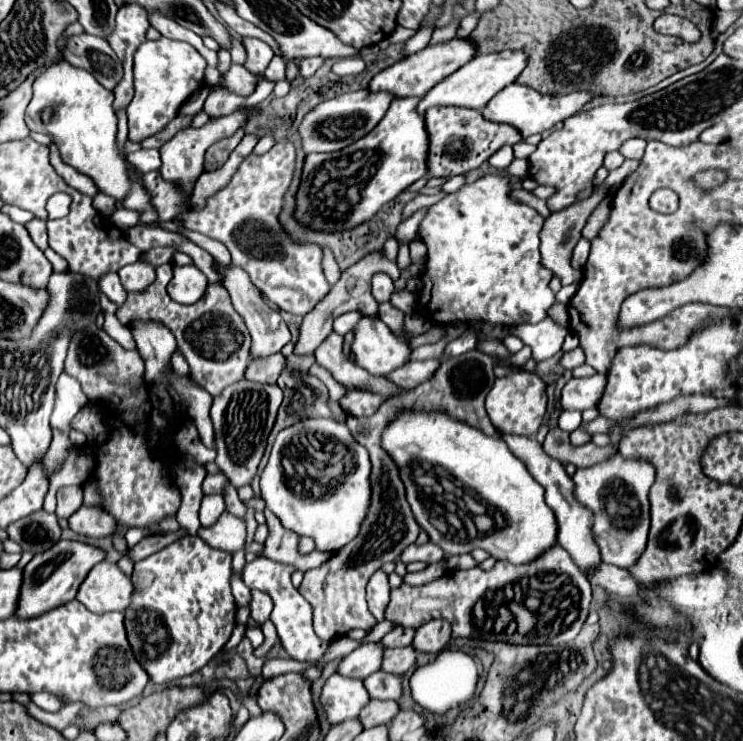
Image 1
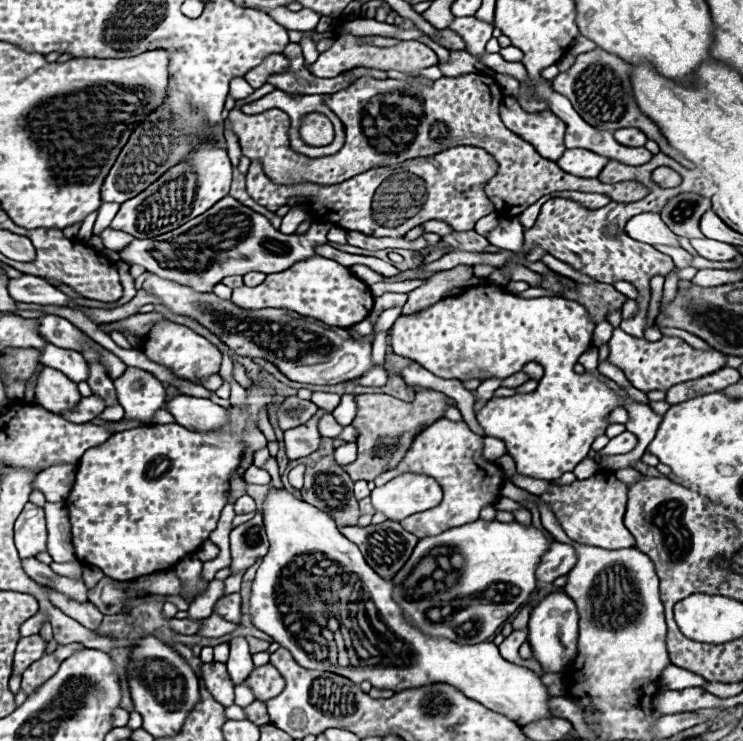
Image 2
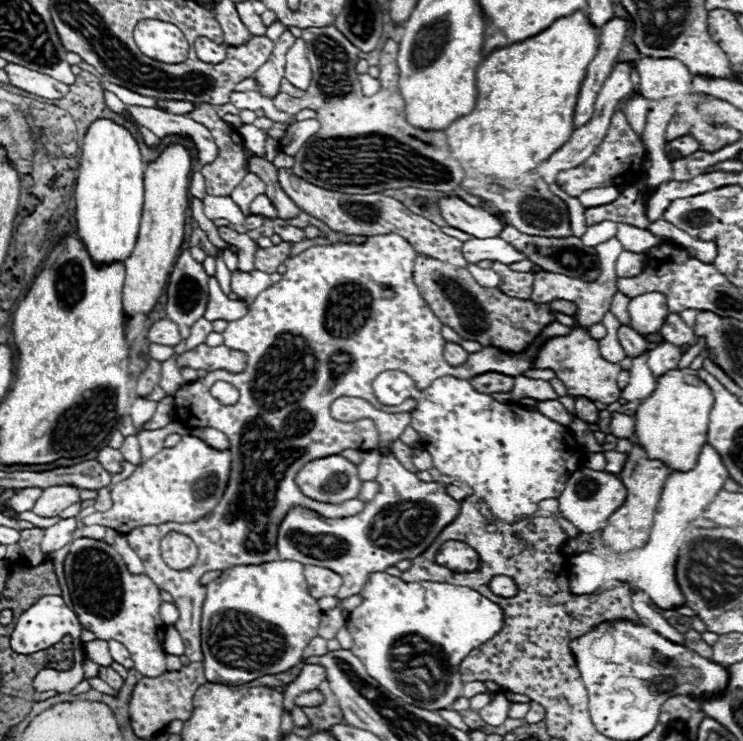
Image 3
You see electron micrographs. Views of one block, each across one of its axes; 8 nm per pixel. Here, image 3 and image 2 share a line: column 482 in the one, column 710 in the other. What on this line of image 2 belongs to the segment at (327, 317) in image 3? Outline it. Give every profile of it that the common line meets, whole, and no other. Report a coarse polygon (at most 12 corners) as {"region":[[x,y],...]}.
{"region":[[616,328],[608,362],[642,392],[668,390],[726,366],[712,348]]}

